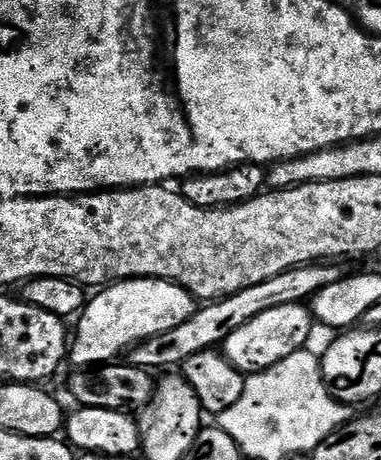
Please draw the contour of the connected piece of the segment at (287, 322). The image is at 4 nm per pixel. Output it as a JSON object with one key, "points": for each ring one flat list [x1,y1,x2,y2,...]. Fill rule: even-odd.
{"points":[[306,303,273,306,273,310,257,314,257,318,245,322,241,330,229,334,229,338,221,346,221,351,238,372,264,372,269,370,269,366,277,366,277,362,289,358,289,354,304,351,310,345,307,343,311,340,311,331,314,328,317,328,317,321]]}

